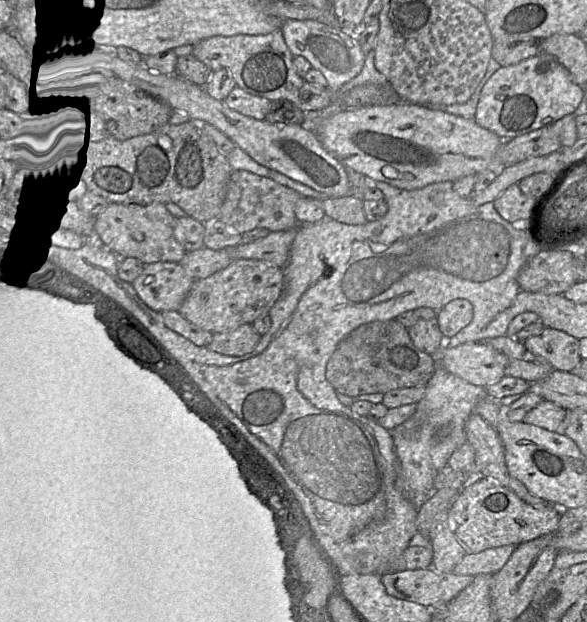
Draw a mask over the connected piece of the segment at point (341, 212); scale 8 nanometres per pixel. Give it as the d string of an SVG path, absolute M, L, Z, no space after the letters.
M358 194L326 198L321 202L325 216L335 221L349 225L363 225L368 222L363 210L364 200Z

